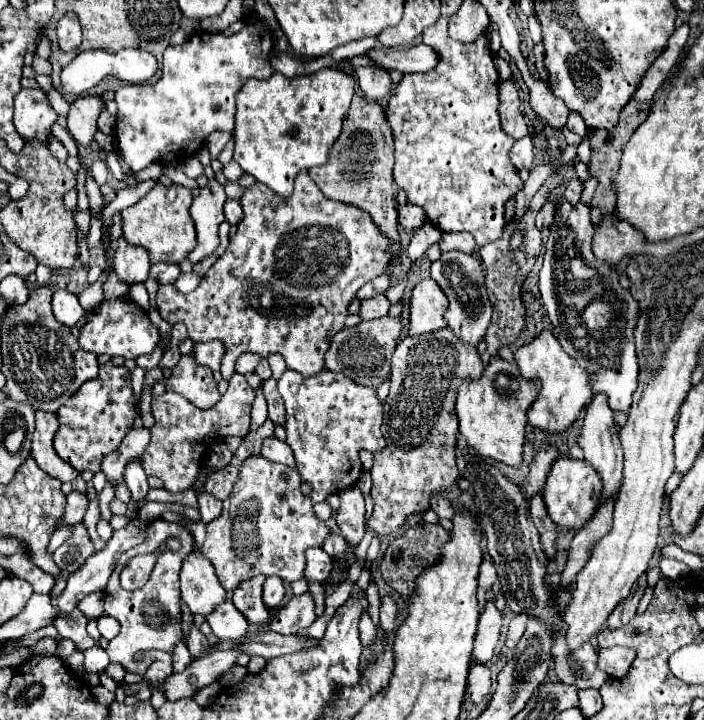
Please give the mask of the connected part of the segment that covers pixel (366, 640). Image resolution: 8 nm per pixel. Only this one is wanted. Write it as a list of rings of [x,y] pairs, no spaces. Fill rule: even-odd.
[[[364,613],[360,617],[360,639],[362,639],[362,645],[368,647],[374,643],[374,637],[376,637],[376,627],[372,623],[372,619],[368,617],[368,613]]]

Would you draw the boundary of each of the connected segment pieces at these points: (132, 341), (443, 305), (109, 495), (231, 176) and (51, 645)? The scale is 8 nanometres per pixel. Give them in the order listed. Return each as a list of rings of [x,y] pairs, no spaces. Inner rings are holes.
[[[108,299],[102,301],[94,313],[86,319],[86,325],[80,329],[80,337],[78,343],[84,351],[90,353],[106,353],[106,355],[122,355],[124,359],[136,359],[140,355],[148,355],[156,349],[160,341],[160,331],[156,325],[150,323],[148,313],[136,305],[132,299]]]
[[[430,277],[422,279],[412,289],[410,303],[410,335],[414,333],[432,333],[446,327],[444,311],[448,309],[448,299],[440,285]]]
[[[106,483],[104,485],[104,489],[102,489],[102,493],[98,495],[98,499],[100,499],[100,515],[108,521],[110,517],[112,517],[112,511],[110,511],[110,501],[114,499],[114,483]]]
[[[231,160],[223,167],[223,174],[229,181],[237,181],[244,174],[244,171],[236,161]]]
[[[44,637],[44,639],[36,641],[30,651],[32,651],[34,655],[54,655],[54,651],[56,651],[56,639]]]

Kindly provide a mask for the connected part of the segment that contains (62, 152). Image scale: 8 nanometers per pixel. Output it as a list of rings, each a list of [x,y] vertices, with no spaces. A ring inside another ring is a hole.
[[[52,137],[52,141],[48,141],[46,143],[46,147],[50,149],[50,153],[58,159],[58,161],[66,161],[66,157],[68,157],[68,151],[64,149],[64,145],[56,139],[56,137]]]

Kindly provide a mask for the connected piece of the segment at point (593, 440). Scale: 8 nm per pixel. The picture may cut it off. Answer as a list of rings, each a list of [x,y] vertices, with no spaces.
[[[594,395],[592,403],[586,407],[584,427],[578,437],[578,445],[584,451],[584,459],[598,471],[602,479],[602,495],[600,503],[606,503],[608,499],[616,499],[616,491],[620,487],[622,479],[622,453],[620,453],[620,439],[618,439],[618,427],[612,421],[612,409],[608,409],[608,403],[604,397]]]

